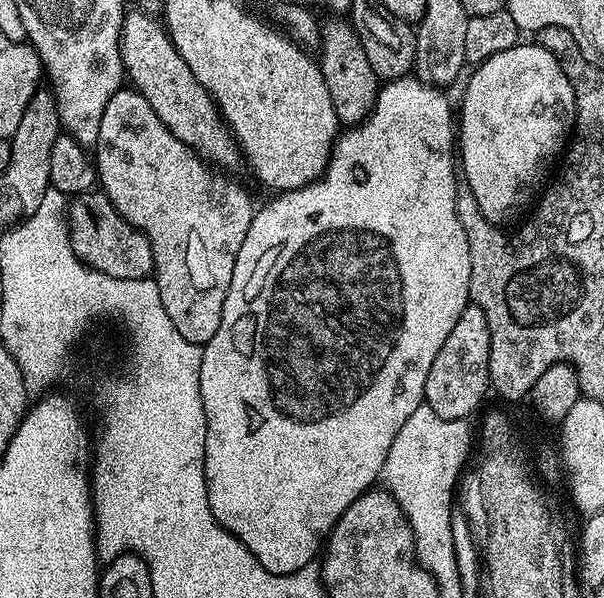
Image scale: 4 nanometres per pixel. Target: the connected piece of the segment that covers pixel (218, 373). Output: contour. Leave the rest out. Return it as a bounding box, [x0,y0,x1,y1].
[201,75,471,573]

